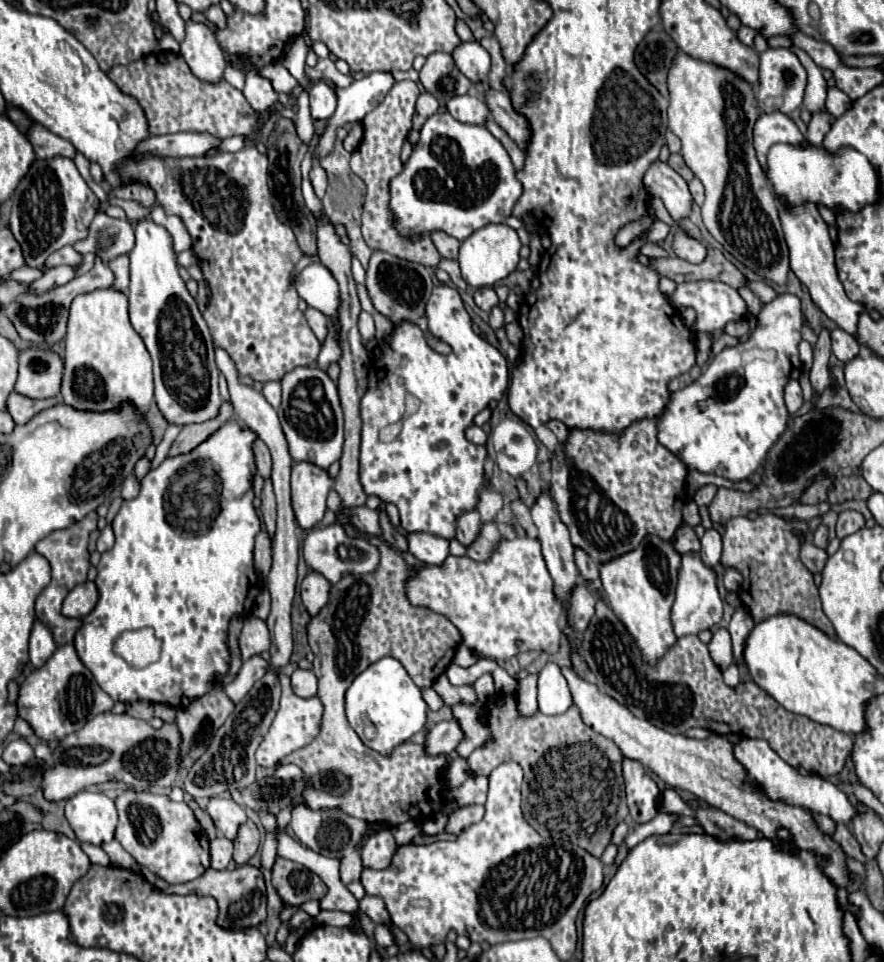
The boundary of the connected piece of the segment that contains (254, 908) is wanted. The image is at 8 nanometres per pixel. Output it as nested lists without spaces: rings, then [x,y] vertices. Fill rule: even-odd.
[[[239,865],[235,869],[207,869],[203,877],[197,877],[195,881],[183,883],[183,885],[171,885],[165,893],[195,893],[195,895],[211,895],[219,903],[219,919],[217,923],[225,929],[243,929],[243,927],[257,927],[265,917],[267,907],[267,893],[265,893],[265,881],[261,869],[253,865]]]

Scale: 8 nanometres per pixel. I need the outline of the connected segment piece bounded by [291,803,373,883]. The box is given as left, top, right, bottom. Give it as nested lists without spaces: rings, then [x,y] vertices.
[[[299,803],[293,807],[291,811],[291,829],[295,831],[297,839],[307,845],[309,849],[313,849],[315,853],[323,853],[323,855],[331,855],[331,857],[339,857],[341,859],[341,881],[343,883],[351,883],[357,881],[361,877],[361,855],[357,851],[357,841],[361,839],[361,835],[365,833],[373,833],[367,829],[365,821],[359,821],[357,817],[351,817],[347,813],[343,813],[341,809],[311,809],[305,803]]]

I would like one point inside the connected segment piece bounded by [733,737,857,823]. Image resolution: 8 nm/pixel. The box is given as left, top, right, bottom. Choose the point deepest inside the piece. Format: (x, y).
(781, 782)

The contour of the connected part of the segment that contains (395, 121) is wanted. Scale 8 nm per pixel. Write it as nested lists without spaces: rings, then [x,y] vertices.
[[[399,81],[387,93],[385,101],[379,103],[371,113],[365,115],[363,141],[353,151],[351,169],[367,185],[367,197],[365,197],[365,207],[363,207],[363,237],[367,245],[371,249],[387,251],[405,261],[415,261],[425,267],[435,267],[439,263],[439,251],[435,249],[431,237],[417,237],[415,241],[413,237],[399,237],[399,231],[395,229],[395,219],[389,207],[389,183],[403,169],[401,147],[407,139],[407,133],[411,131],[411,119],[415,113],[417,95],[419,95],[419,89],[413,81]]]

